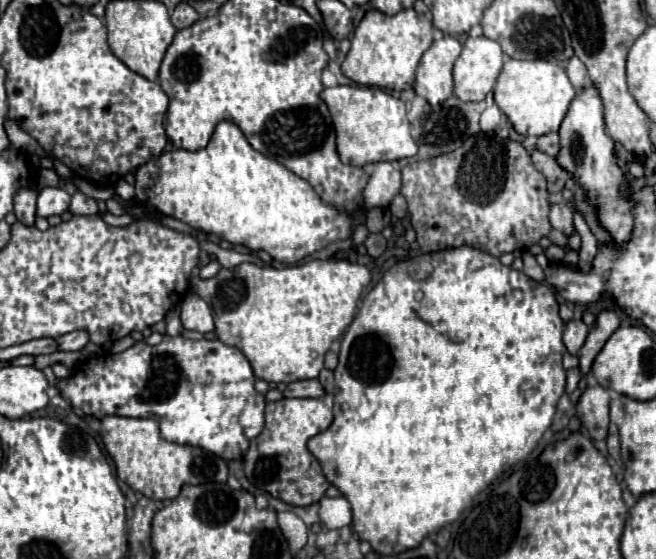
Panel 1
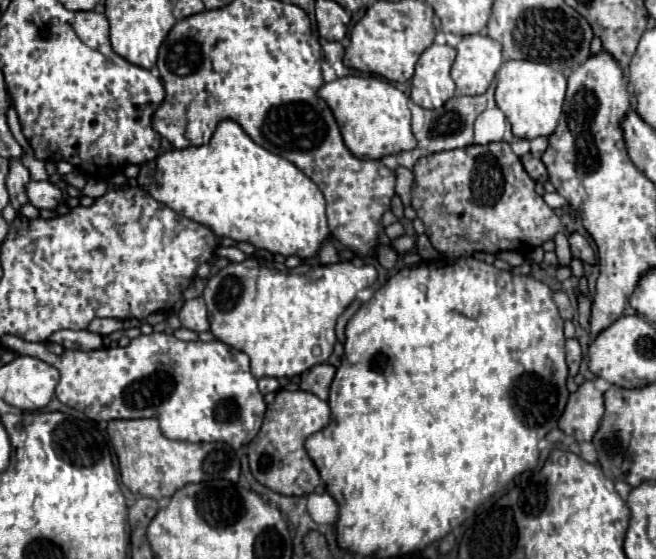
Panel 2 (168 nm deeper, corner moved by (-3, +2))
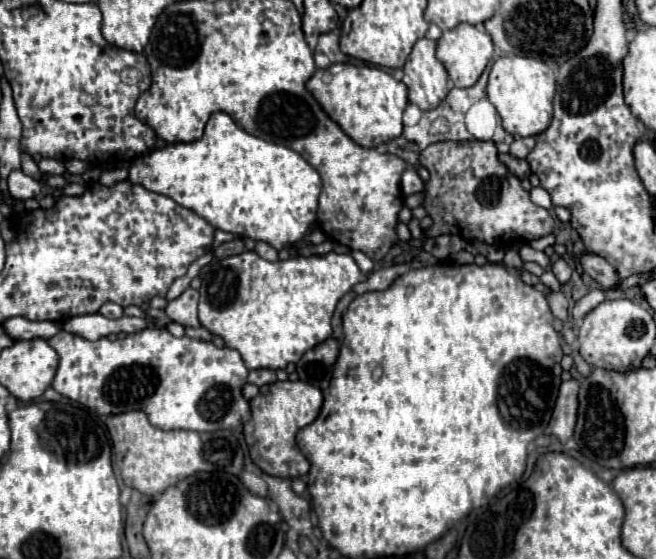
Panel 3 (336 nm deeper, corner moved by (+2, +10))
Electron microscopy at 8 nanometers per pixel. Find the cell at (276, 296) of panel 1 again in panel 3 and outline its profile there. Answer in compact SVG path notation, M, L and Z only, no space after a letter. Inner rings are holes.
M328 252L324 256L298 256L278 262L268 262L258 256L258 260L252 260L250 276L254 276L254 296L250 296L250 300L246 300L242 308L234 308L234 312L226 312L226 316L222 316L222 312L214 312L214 308L210 308L206 300L200 300L202 316L198 318L204 328L208 328L216 336L222 336L228 348L238 350L248 368L272 368L272 370L286 368L288 364L298 362L304 356L304 352L328 340L332 334L330 320L338 300L344 294L348 294L354 284L364 280L364 274L360 272L354 258L350 254L336 254L336 252Z

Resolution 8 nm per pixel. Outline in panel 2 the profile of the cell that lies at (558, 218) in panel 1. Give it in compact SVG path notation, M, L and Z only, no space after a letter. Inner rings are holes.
M571 234L569 236L569 244L571 244L571 252L575 258L579 258L583 264L595 264L595 252L591 250L589 242L581 236L581 234Z

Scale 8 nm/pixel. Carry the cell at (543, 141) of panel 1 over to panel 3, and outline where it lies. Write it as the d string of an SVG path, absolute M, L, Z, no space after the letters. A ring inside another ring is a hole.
M534 136L516 138L516 140L512 142L512 146L510 146L510 154L516 156L516 158L526 158L526 156L532 152L534 144L536 144L536 138L534 138Z

